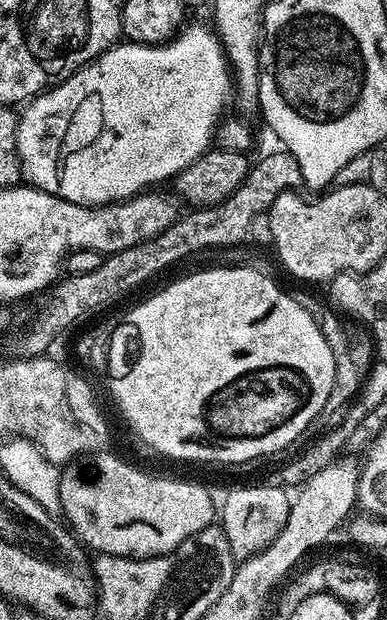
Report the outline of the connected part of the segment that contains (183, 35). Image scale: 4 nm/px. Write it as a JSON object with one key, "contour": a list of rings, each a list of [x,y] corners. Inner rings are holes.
{"contour":[[[185,24],[171,39],[159,45],[141,45],[139,43],[117,43],[111,49],[101,53],[95,61],[89,61],[72,77],[67,77],[60,85],[35,96],[23,106],[24,114],[19,114],[16,123],[16,154],[20,157],[20,171],[23,180],[29,186],[41,189],[44,193],[53,193],[79,205],[111,205],[116,201],[126,201],[137,193],[156,187],[159,181],[179,178],[186,167],[190,167],[203,153],[213,148],[218,126],[229,112],[228,104],[234,97],[234,74],[230,68],[228,54],[224,52],[219,36],[204,25]]]}

